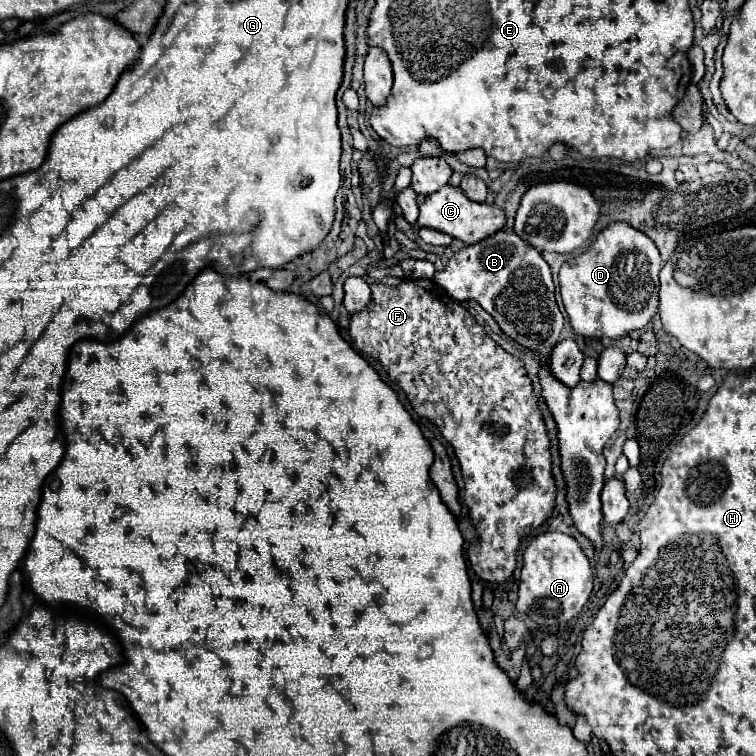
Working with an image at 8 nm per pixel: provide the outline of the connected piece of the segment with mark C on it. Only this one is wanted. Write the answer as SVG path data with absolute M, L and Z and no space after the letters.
M443 186L435 194L417 196L417 202L419 202L419 210L421 210L419 220L417 220L419 226L435 228L465 244L477 244L479 240L493 236L495 232L499 232L505 226L505 212L499 206L473 202L461 192L461 188L455 188L455 186Z

